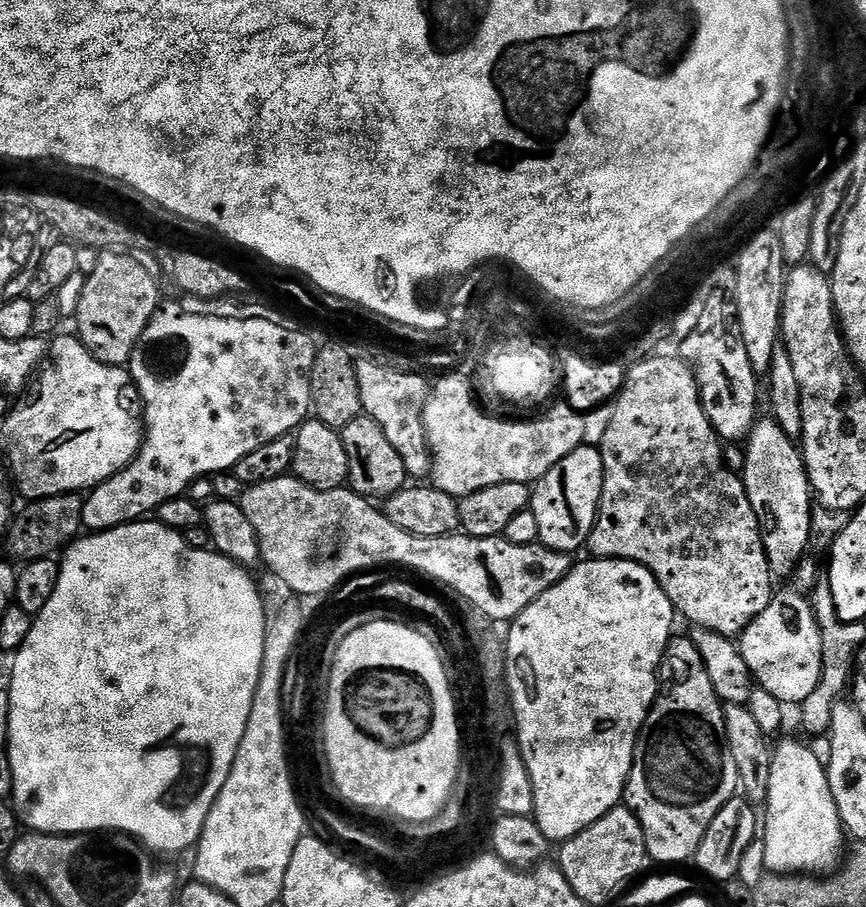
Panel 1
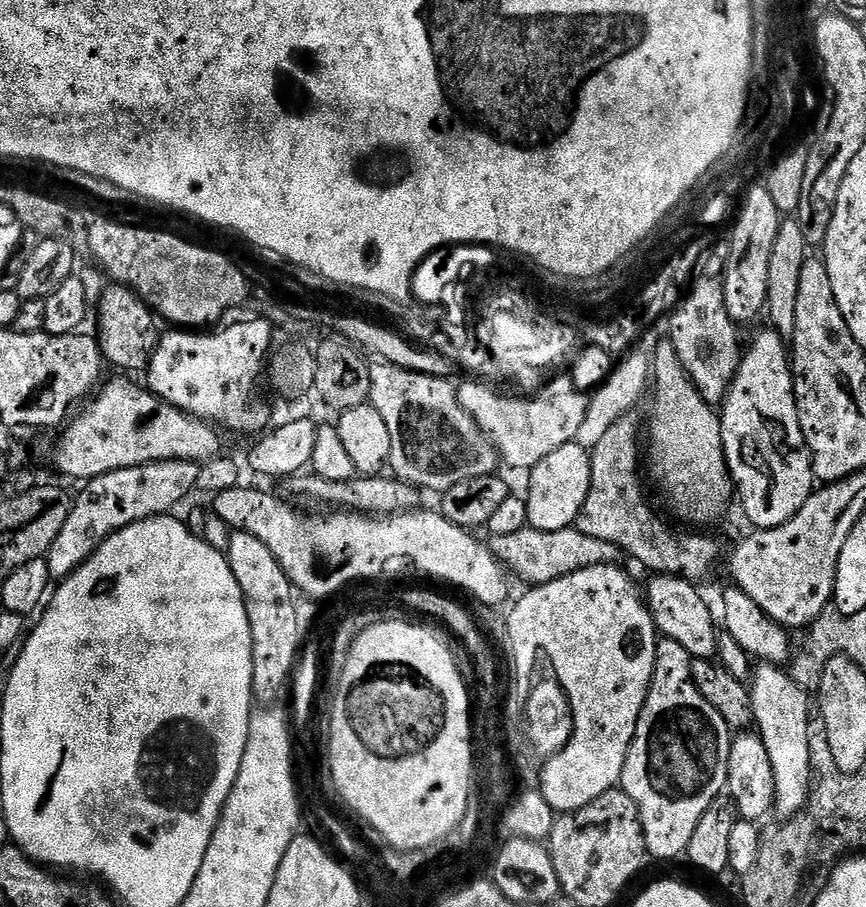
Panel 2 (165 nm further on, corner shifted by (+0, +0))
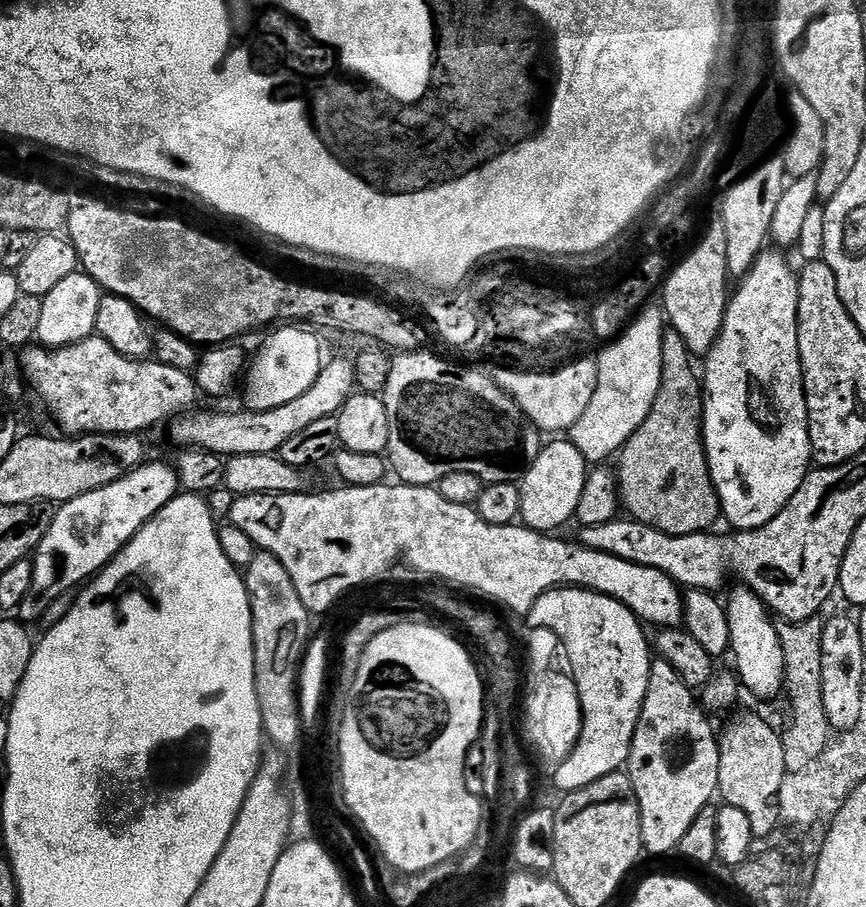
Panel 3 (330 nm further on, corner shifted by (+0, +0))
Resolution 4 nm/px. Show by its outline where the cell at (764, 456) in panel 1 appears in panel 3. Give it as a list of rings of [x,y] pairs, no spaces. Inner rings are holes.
[[[765,250],[754,262],[754,266],[739,281],[740,289],[731,293],[728,309],[724,315],[724,325],[720,331],[720,337],[714,342],[714,346],[708,355],[702,360],[702,383],[704,386],[704,449],[708,459],[708,469],[712,484],[716,487],[716,493],[720,499],[720,510],[723,519],[733,524],[733,529],[749,532],[751,528],[766,526],[777,516],[785,506],[794,498],[798,486],[810,471],[812,464],[812,447],[810,446],[810,434],[808,433],[808,407],[804,397],[804,375],[800,365],[798,354],[798,272],[788,265],[788,260],[783,251]]]

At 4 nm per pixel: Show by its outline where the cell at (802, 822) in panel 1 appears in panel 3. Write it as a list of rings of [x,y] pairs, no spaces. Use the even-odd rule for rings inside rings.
[[[736,586],[726,596],[726,607],[730,618],[730,656],[736,659],[734,671],[741,685],[756,696],[779,697],[783,689],[784,660],[773,613],[768,605],[760,601],[758,594],[743,586]]]

